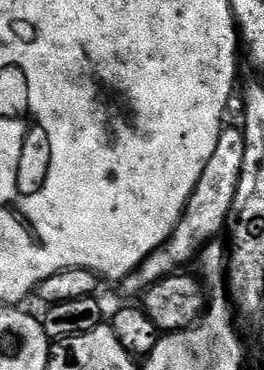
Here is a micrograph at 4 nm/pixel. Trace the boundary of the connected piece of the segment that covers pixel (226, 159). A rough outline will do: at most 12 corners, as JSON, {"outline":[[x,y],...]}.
{"outline":[[222,127],[181,221],[119,288],[140,297],[226,231],[245,133]]}

